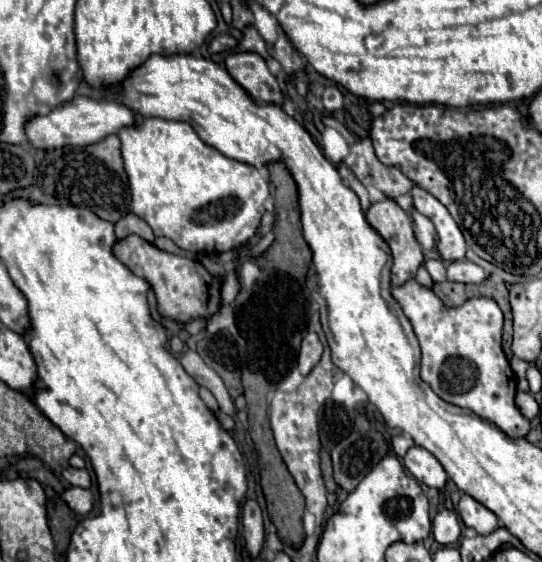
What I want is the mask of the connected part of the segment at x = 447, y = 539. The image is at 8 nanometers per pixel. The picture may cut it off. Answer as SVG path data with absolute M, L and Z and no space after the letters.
M441 510L433 518L433 536L439 544L449 546L455 544L461 536L461 526L455 510Z

